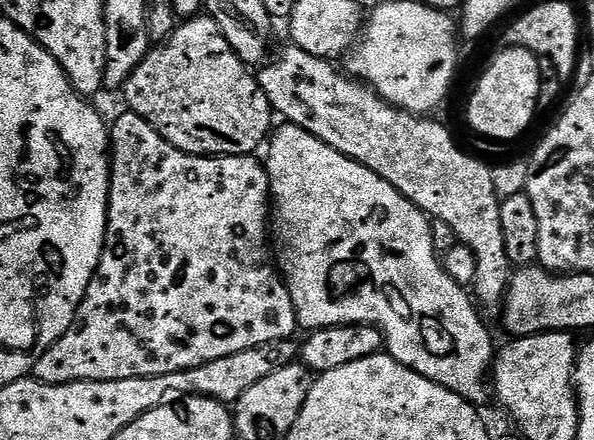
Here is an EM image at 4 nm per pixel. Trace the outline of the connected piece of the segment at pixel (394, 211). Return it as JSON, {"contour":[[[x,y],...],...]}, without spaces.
{"contour":[[[285,123],[282,126],[281,130],[278,128],[272,134],[267,145],[267,150],[269,149],[267,168],[271,194],[271,248],[275,254],[277,268],[280,269],[281,275],[285,279],[285,286],[289,288],[289,294],[295,303],[298,326],[302,330],[312,331],[333,329],[336,325],[374,325],[385,337],[384,348],[389,356],[399,363],[403,363],[403,367],[447,387],[473,405],[484,406],[484,401],[491,397],[489,380],[495,360],[493,337],[489,334],[488,327],[481,322],[480,315],[477,314],[476,307],[478,308],[478,306],[475,304],[470,290],[466,286],[455,283],[455,279],[451,279],[451,275],[445,270],[444,260],[439,256],[433,242],[433,221],[429,214],[423,212],[419,207],[415,207],[415,203],[411,203],[399,191],[395,191],[395,187],[391,187],[391,183],[387,183],[387,179],[375,175],[375,171],[371,171],[360,165],[358,161],[353,161],[347,155],[335,151],[315,135],[303,131],[297,125]]]}

